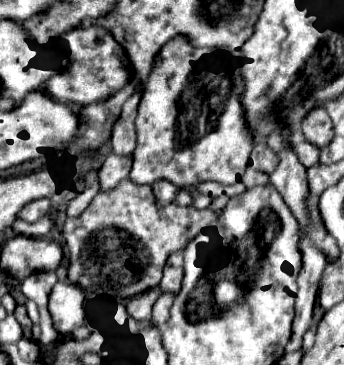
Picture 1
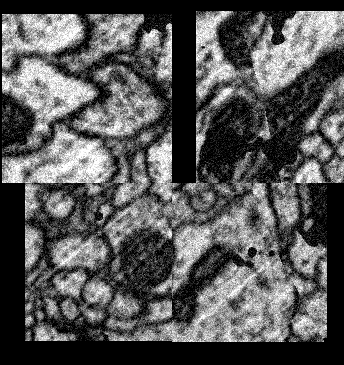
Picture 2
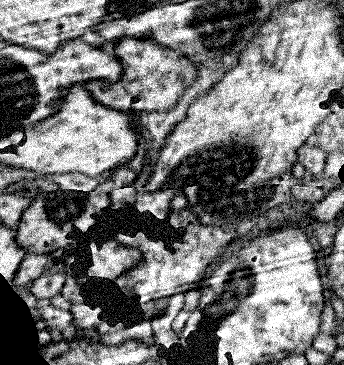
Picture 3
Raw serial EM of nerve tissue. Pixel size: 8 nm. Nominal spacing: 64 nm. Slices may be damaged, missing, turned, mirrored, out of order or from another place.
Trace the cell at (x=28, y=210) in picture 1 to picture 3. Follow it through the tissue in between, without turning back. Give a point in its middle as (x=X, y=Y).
(x=10, y=206)

